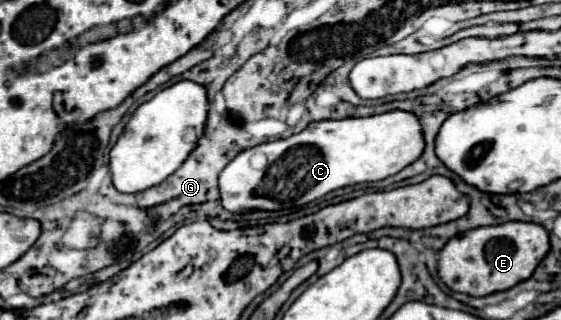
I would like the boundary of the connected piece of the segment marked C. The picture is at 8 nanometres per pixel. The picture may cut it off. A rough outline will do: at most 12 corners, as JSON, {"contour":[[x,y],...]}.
{"contour":[[405,111],[315,121],[219,175],[231,213],[301,207],[423,153]]}

